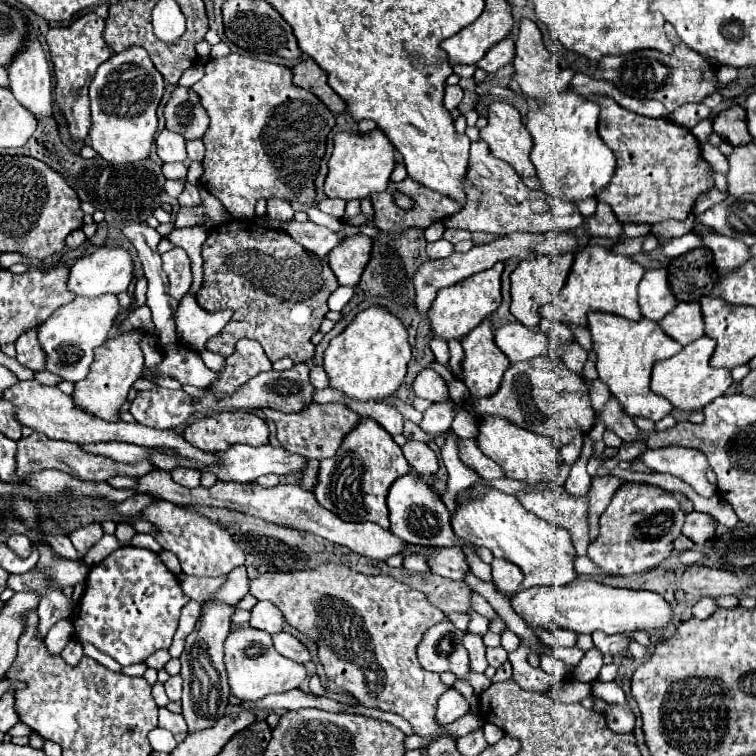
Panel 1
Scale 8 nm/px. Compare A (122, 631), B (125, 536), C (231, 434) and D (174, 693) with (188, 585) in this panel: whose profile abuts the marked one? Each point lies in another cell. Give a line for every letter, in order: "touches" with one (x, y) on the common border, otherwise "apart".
A: touches (182, 589)
B: apart
C: apart
D: apart

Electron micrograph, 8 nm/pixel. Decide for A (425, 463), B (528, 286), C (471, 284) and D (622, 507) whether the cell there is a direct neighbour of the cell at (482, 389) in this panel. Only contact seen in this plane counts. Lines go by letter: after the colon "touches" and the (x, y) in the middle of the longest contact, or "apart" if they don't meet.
A: apart
B: apart
C: touches (473, 328)
D: apart

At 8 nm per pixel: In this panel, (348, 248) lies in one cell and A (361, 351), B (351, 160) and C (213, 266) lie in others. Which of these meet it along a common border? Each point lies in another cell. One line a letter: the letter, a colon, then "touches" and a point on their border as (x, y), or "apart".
A: apart
B: apart
C: touches (332, 271)

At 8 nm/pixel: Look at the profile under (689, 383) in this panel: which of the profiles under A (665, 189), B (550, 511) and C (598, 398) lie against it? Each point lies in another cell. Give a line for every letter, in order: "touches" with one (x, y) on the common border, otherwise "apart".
A: apart
B: apart
C: apart

